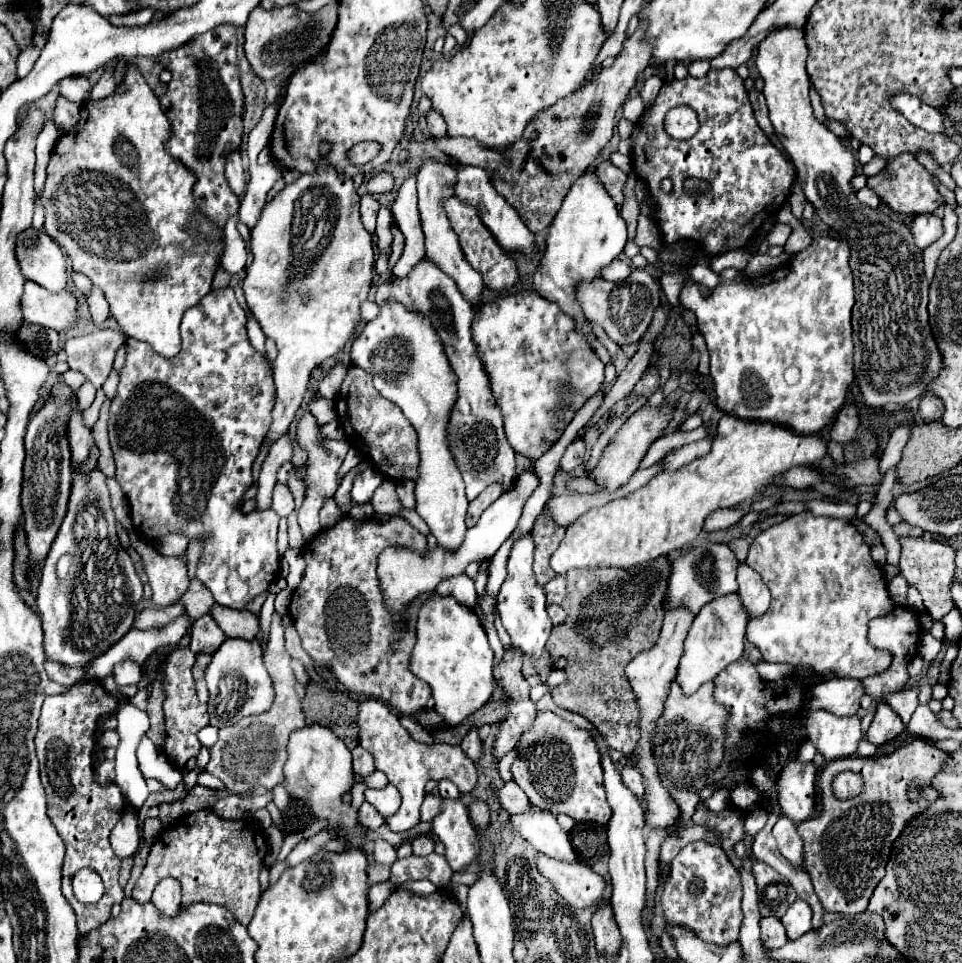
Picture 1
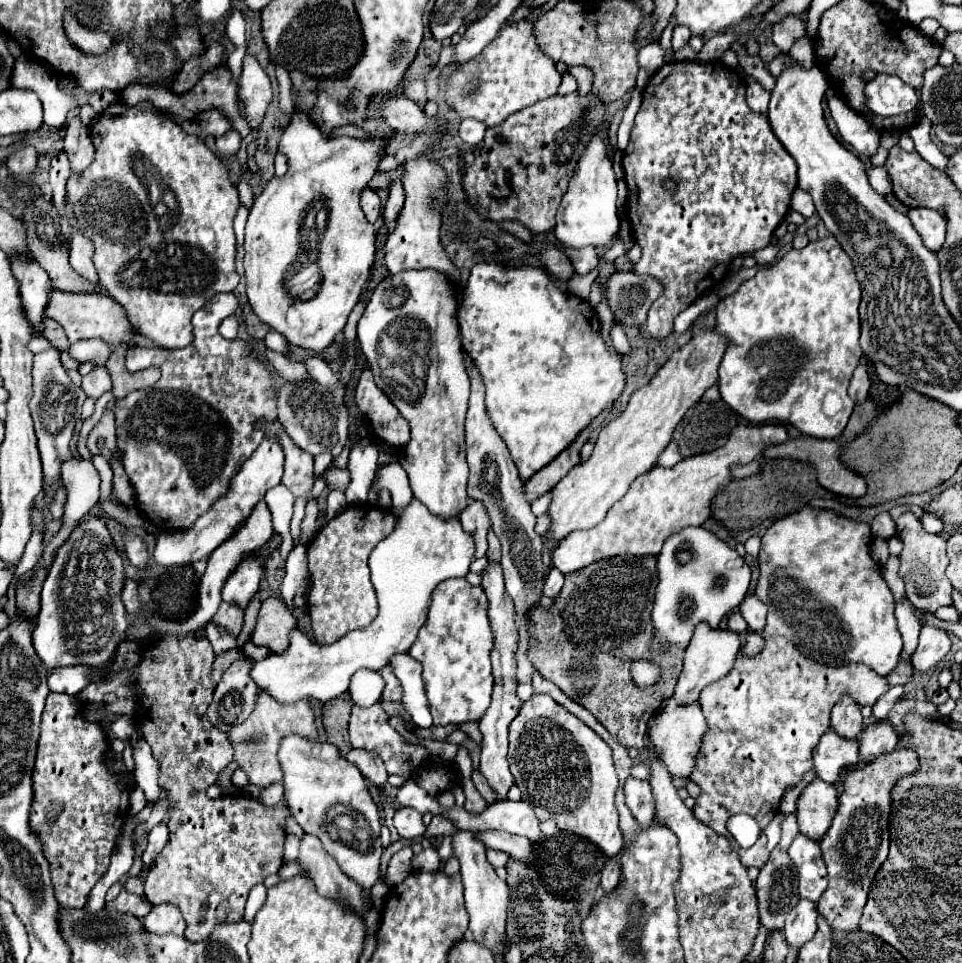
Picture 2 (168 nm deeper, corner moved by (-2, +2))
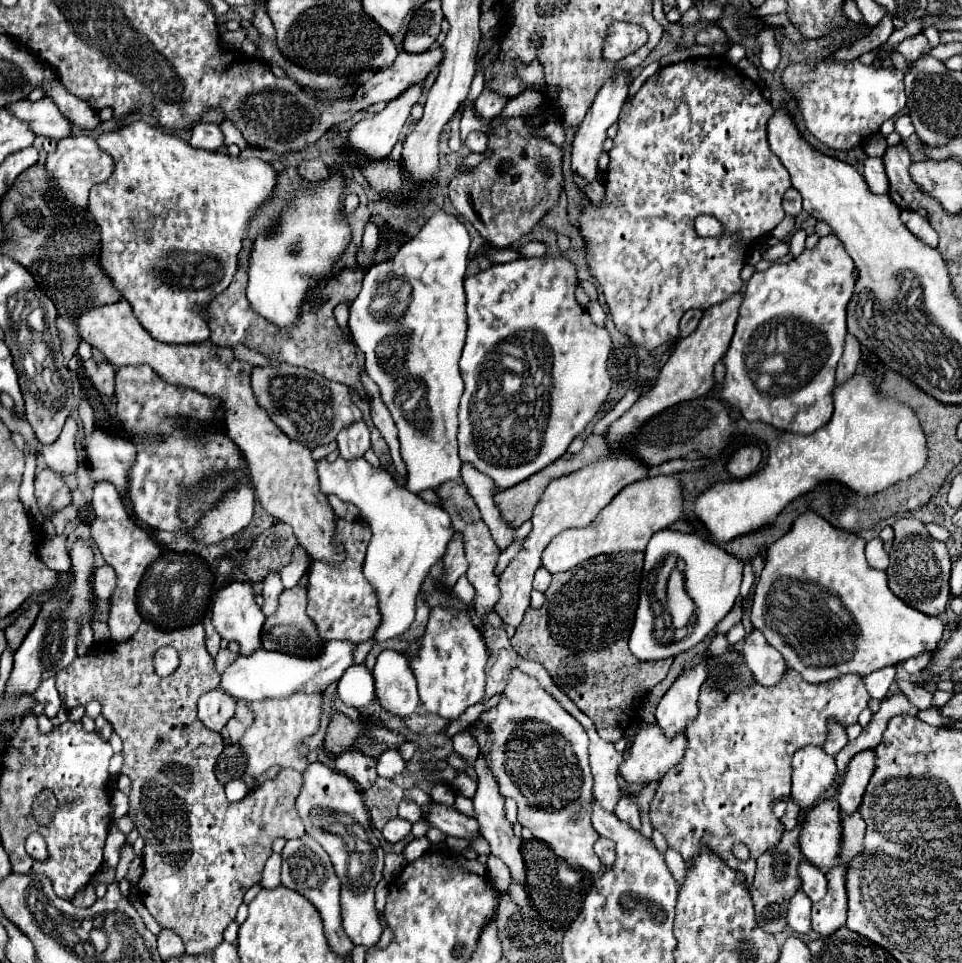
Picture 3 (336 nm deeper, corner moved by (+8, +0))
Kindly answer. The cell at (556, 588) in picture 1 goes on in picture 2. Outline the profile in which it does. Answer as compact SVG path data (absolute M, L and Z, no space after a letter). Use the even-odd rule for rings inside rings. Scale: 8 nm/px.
M551 567L547 579L545 579L545 585L543 585L543 595L547 597L555 597L559 593L559 589L563 587L563 573L555 567Z

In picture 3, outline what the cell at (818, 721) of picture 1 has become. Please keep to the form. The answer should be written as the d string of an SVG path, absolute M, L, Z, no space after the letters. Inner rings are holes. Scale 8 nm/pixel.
M803 747L793 755L793 791L791 799L799 803L801 809L807 809L837 779L835 757L827 755L821 747Z

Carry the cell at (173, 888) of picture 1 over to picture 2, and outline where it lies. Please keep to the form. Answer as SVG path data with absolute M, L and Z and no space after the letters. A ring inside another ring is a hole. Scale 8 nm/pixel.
M171 903L153 905L149 915L145 917L145 927L151 933L171 933L177 937L183 937L183 933L185 933L183 915Z

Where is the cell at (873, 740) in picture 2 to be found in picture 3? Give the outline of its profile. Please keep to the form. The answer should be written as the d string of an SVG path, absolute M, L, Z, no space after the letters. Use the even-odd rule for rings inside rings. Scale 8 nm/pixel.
M873 749L859 751L851 761L843 775L841 789L837 795L837 801L841 805L841 811L857 811L863 799L863 793L869 785L871 775L875 773L877 755Z

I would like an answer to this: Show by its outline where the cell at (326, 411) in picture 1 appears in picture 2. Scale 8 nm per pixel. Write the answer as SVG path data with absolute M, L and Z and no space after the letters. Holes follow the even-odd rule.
M267 351L267 361L273 365L275 373L285 379L285 381L297 381L297 379L307 379L307 371L305 371L305 365L301 363L295 363L295 361L289 361L285 355L277 353L277 351Z

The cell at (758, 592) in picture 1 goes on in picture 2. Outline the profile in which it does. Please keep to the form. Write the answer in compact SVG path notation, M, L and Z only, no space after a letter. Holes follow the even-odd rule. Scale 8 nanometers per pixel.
M757 595L745 597L745 601L739 605L741 615L745 617L747 625L751 631L761 633L765 627L765 617L767 617L767 605L757 599Z

